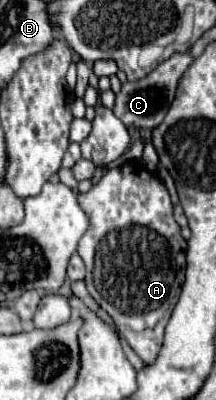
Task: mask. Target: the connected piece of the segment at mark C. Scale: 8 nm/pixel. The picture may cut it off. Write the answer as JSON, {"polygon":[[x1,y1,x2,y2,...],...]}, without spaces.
{"polygon":[[175,53,171,59,159,63,149,75,145,75,139,81,127,81,121,85,121,91,115,99,115,107,113,113,125,123,125,127,133,127,133,129,153,129,159,127,165,113,169,111,173,99,175,99,175,89,177,83,183,75,183,71,189,67,191,63,191,55,189,53]]}

